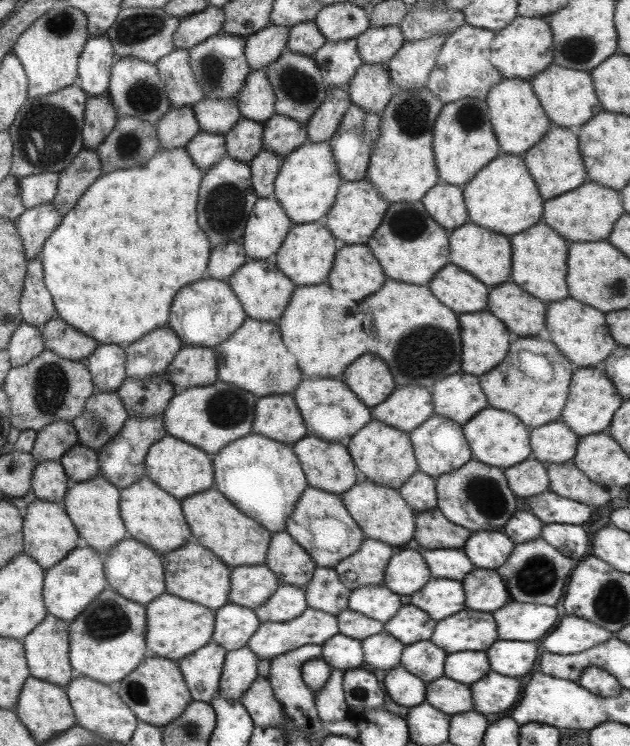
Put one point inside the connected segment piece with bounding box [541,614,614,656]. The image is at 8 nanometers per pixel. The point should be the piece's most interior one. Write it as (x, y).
(573, 634)

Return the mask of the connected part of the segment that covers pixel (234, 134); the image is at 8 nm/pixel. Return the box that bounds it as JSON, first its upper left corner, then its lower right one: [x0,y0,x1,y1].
[224,118,263,164]

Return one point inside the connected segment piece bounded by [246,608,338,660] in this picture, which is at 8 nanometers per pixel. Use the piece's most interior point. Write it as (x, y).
(312, 627)

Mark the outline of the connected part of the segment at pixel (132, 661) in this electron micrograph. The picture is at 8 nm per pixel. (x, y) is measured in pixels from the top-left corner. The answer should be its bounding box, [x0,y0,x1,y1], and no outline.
[68,588,148,687]

